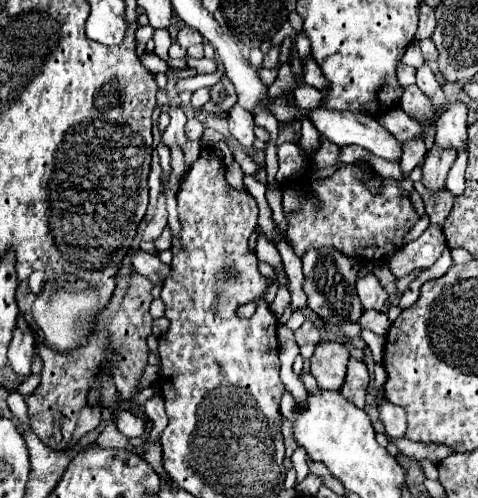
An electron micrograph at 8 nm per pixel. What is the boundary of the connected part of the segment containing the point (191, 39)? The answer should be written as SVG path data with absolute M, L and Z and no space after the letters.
M184 28L184 30L180 30L178 32L178 44L186 50L186 48L190 48L190 46L194 46L194 44L202 44L204 42L204 38L200 36L200 32L196 32L194 28Z

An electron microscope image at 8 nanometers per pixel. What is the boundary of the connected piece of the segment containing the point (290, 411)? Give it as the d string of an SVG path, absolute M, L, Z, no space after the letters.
M285 391L282 395L280 402L280 412L284 417L289 419L292 424L296 421L298 417L299 412L297 403L288 391Z

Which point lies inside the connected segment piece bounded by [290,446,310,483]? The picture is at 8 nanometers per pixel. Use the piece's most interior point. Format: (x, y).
(299, 457)

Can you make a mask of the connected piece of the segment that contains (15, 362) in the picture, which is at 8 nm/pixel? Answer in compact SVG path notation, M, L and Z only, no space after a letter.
M20 318L18 328L14 332L14 338L8 348L10 366L18 376L30 376L32 374L32 354L34 354L34 334L28 328L28 324Z

